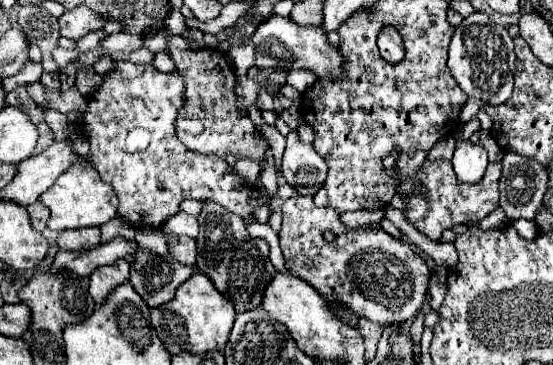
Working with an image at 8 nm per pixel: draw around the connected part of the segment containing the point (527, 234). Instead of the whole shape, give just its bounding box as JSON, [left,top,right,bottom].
[509,219,537,239]

